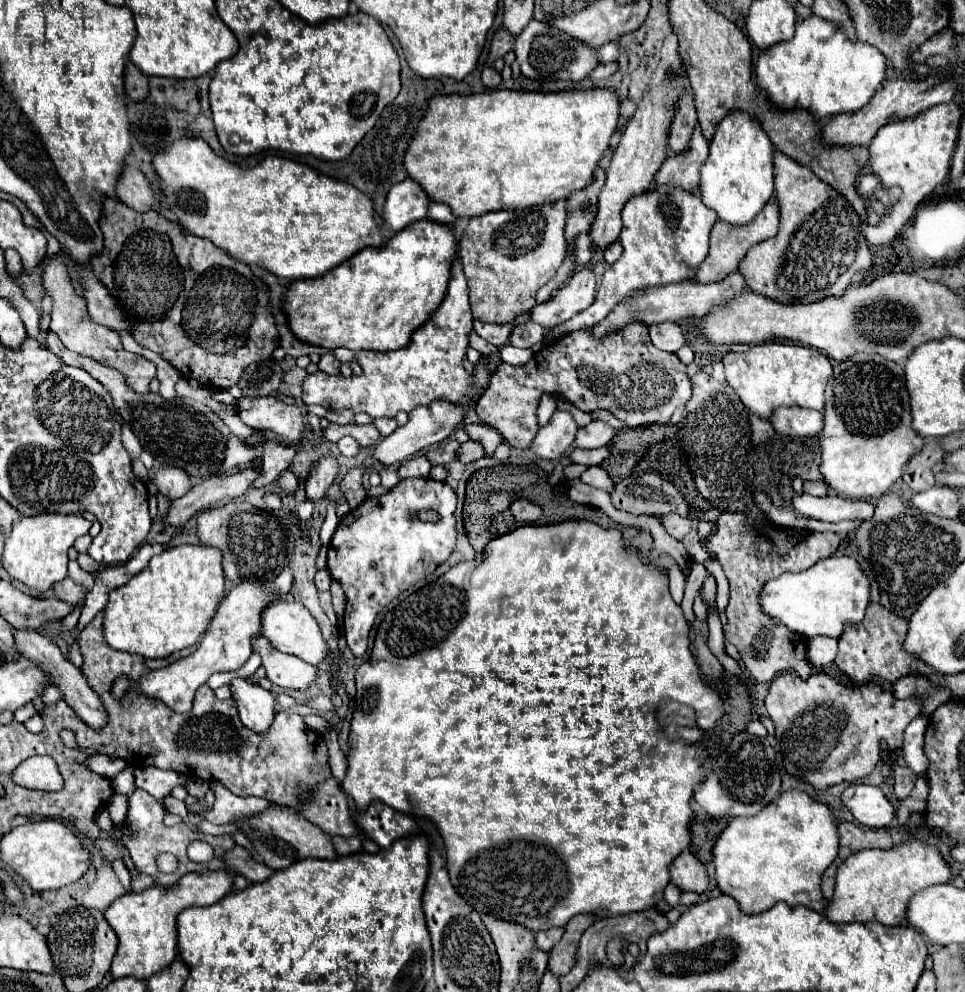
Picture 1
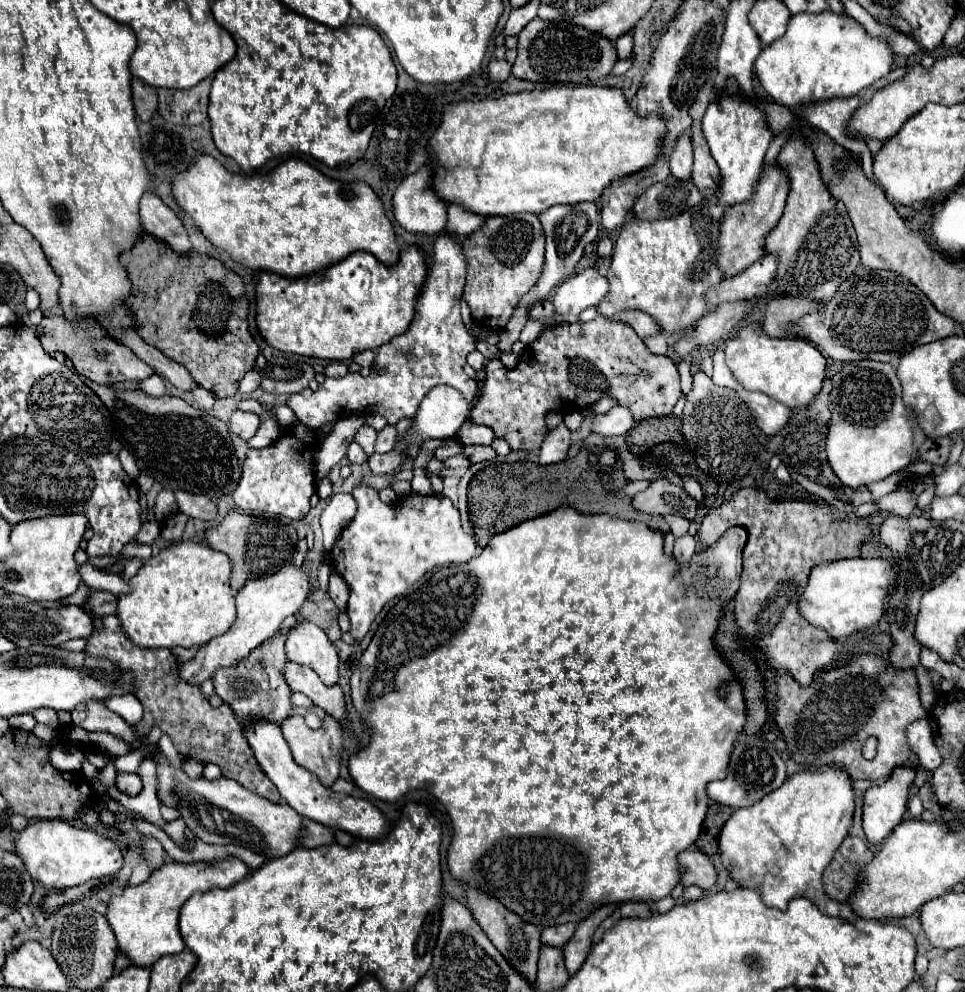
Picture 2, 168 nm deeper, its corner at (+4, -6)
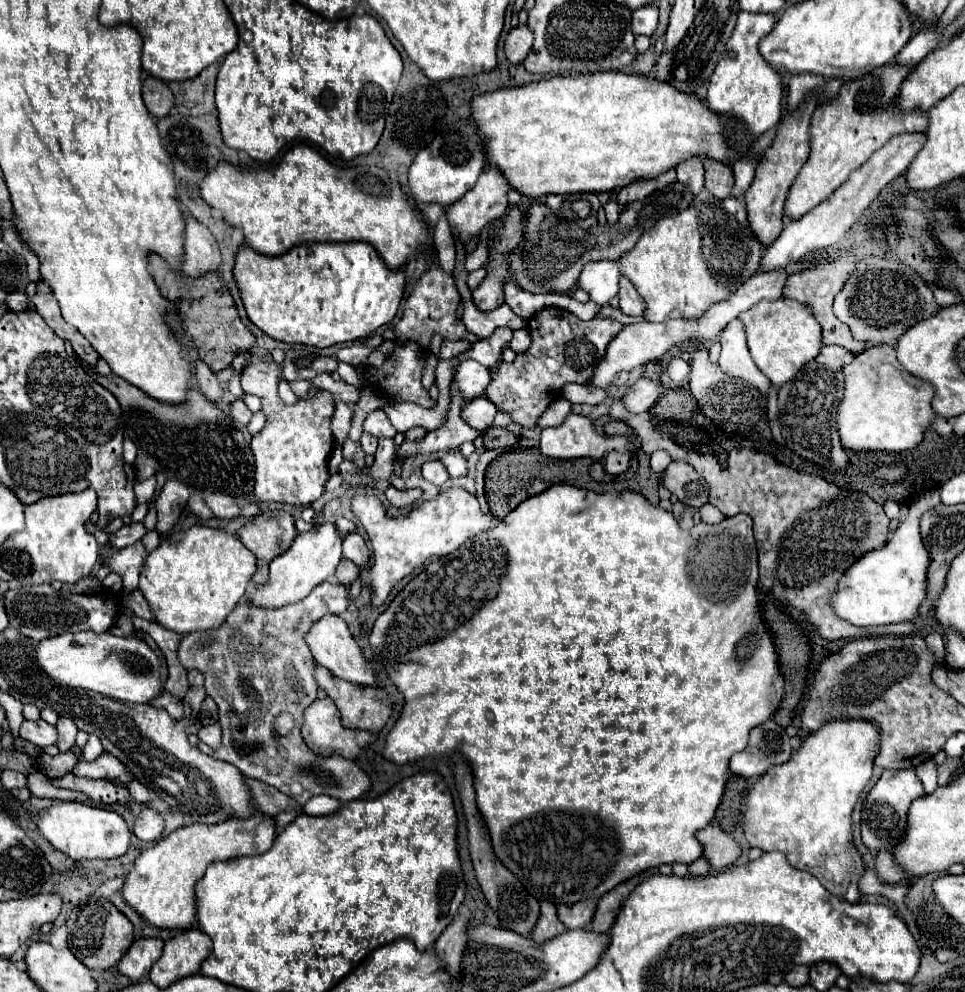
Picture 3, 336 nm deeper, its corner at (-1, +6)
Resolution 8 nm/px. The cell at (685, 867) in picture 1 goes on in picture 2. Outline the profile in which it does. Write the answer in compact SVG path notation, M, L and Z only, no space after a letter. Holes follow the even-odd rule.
M684 850L680 854L680 872L682 872L682 884L696 884L702 890L708 890L710 886L714 886L714 864L710 862L710 858L700 852L700 850Z

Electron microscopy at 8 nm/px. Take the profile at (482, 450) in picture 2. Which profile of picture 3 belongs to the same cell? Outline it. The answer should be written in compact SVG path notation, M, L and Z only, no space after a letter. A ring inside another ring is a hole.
M497 426L489 428L489 430L485 432L485 436L483 436L485 448L489 448L489 450L493 450L493 448L513 448L517 440L519 440L519 438L517 438L515 434L511 434L511 432L505 430L505 428L497 428Z

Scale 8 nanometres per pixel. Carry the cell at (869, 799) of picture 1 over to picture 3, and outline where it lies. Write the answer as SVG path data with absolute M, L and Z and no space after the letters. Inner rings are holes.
M911 768L883 770L881 778L873 786L873 790L869 792L869 796L863 804L863 812L861 812L861 818L863 818L861 836L871 852L891 850L901 840L901 836L905 834L905 824L907 824L907 808L915 798L919 798L923 794L925 792L923 792L923 786L919 782L915 770L911 770Z

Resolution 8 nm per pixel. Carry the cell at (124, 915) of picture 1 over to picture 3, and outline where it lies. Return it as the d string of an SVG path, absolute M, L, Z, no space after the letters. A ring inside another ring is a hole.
M265 814L249 820L227 820L221 824L191 824L173 830L167 838L141 852L135 868L127 874L121 890L123 900L151 926L159 930L187 930L195 922L195 882L211 862L225 862L241 856L265 854L275 836L275 824Z

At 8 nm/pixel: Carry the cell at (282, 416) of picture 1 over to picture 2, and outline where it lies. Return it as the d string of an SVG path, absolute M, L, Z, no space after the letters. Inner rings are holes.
M236 410L236 412L232 414L232 420L230 420L230 430L232 430L234 434L238 434L240 438L248 440L248 438L252 438L252 436L256 434L258 424L260 424L260 418L258 418L256 414Z

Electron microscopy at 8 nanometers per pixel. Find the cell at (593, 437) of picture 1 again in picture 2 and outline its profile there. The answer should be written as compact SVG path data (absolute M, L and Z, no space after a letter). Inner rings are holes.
M616 404L610 412L606 414L598 414L594 418L594 432L604 434L604 436L618 436L618 434L626 434L632 426L636 424L632 412L628 412L628 408Z

